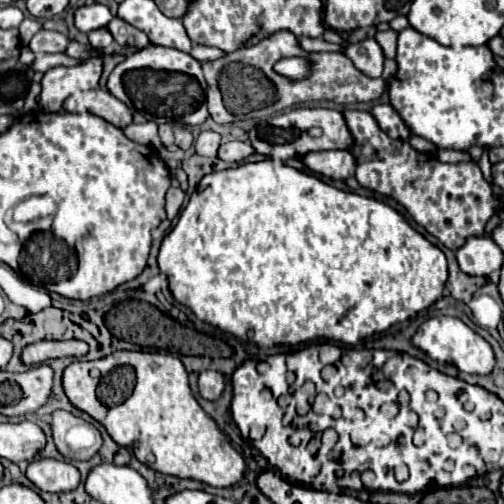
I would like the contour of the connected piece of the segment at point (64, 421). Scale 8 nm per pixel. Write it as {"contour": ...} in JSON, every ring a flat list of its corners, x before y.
{"contour":[[53,411,51,417,53,441,63,457,85,461,97,453,97,429,91,423,67,411]]}

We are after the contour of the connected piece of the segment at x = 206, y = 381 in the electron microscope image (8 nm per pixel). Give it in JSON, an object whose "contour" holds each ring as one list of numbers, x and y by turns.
{"contour":[[203,371,199,375,199,395,207,401,217,401,225,389,225,377,219,371]]}

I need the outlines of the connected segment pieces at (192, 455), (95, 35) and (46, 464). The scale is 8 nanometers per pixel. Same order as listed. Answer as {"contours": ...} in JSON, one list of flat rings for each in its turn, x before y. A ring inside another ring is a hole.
{"contours":[[[115,351,97,361,73,361,63,371,63,389,69,401,99,421,111,439,121,447,133,447,135,457,145,463,147,455,155,455,155,461,149,465,151,469,173,475,173,477,189,477,213,487,229,487,241,479,245,461,231,447,229,439,221,433,217,423,201,409,197,399,189,389,189,379,183,363,177,355,162,351],[131,379,135,379,135,387,131,391]],[[107,27,93,29,93,31,89,33,89,43,91,43,93,49,103,49,103,47,107,47,111,41,113,41,113,37,109,35,109,29,107,29]],[[53,457,33,459,25,475,35,487,51,493,73,491,79,485,79,471,69,461,59,461]]]}

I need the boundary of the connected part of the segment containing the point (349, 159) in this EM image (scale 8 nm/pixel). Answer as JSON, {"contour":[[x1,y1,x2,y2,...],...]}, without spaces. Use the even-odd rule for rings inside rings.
{"contour":[[319,151,319,153,309,153,303,157,303,163,325,177,345,181,349,177,355,177,357,161,349,151]]}

